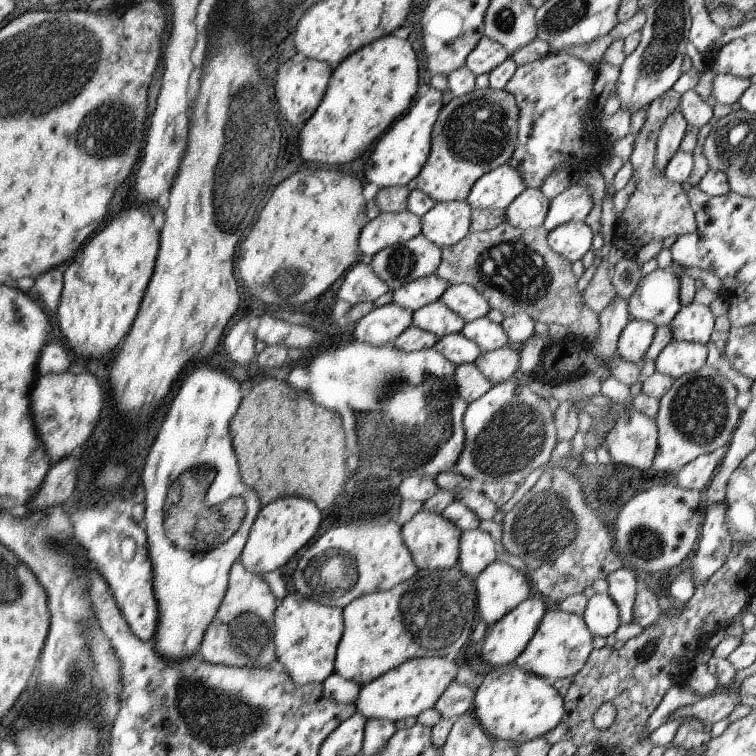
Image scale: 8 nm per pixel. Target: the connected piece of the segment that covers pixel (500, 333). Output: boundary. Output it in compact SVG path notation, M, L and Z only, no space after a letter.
M487 317L466 323L461 332L466 338L476 342L481 352L493 351L508 344L506 333L501 324L496 324Z

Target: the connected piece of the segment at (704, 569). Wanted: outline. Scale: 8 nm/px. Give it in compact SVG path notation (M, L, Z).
M706 503L706 516L698 537L698 548L691 560L693 582L704 584L716 570L720 570L732 550L733 538L726 526L728 504Z

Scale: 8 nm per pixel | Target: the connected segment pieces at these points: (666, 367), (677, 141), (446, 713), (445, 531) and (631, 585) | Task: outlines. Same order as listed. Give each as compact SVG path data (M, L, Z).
M673 339L656 357L655 370L673 379L677 379L683 374L692 374L700 370L706 364L706 357L708 354L708 349L706 347L707 346L702 343L677 341Z
M676 109L664 122L657 137L657 150L655 164L657 169L663 172L673 155L679 150L682 139L686 135L687 121L681 112Z
M454 680L436 701L433 708L439 712L442 718L455 720L472 709L474 695L474 688L462 686Z
M422 508L409 522L401 527L401 533L418 569L448 570L457 565L459 540L463 532L456 524L444 518L442 514L428 512L428 510Z
M629 567L612 572L607 578L608 593L616 603L620 614L620 624L632 624L632 612L636 593L641 584L636 581L634 570Z

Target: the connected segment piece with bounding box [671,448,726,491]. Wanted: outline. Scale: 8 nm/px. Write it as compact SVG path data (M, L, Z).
M725 448L717 449L708 454L702 453L686 466L682 466L678 474L675 474L671 479L679 487L701 491L710 484L714 471L720 466L725 454Z

